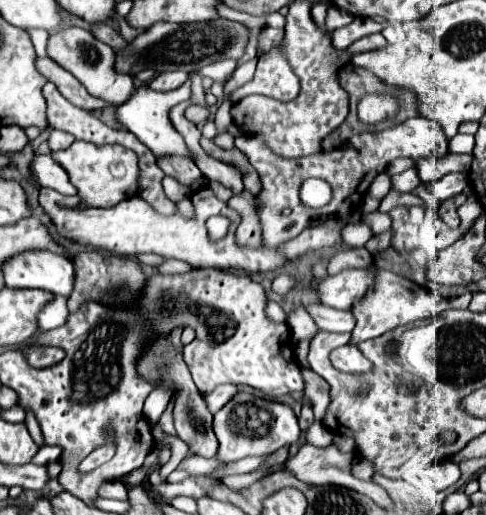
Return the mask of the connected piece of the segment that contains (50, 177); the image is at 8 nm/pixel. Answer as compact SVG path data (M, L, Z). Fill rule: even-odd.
M35 154L33 160L29 162L29 168L31 168L31 174L35 176L39 188L53 188L53 190L57 190L61 194L69 194L69 196L77 194L77 190L69 182L67 172L63 170L61 164L57 164L53 160L51 154Z

